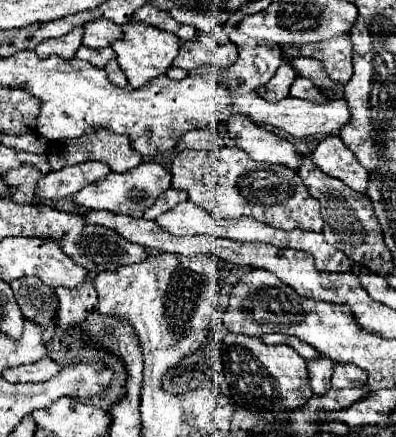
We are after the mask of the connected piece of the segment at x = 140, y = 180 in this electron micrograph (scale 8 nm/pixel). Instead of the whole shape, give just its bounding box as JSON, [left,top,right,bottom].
[72,162,172,218]

